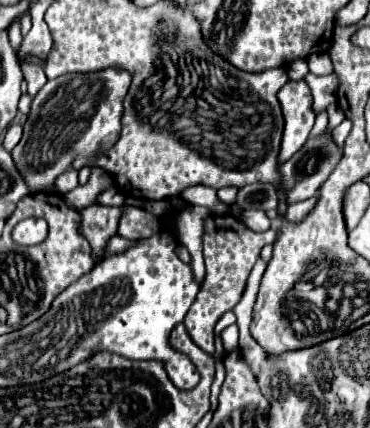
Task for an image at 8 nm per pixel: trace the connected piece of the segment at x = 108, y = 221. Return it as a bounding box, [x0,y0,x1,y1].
[80,206,120,262]

